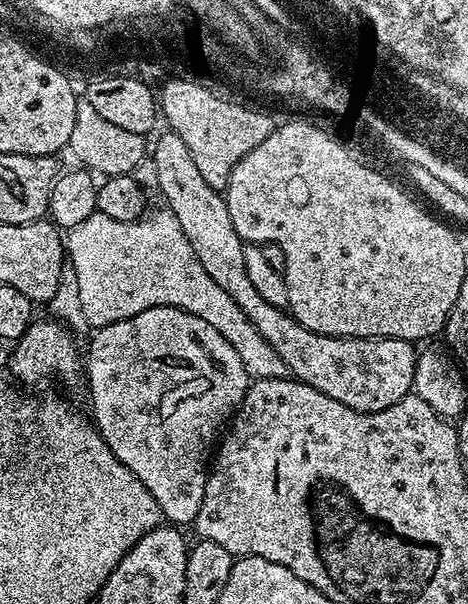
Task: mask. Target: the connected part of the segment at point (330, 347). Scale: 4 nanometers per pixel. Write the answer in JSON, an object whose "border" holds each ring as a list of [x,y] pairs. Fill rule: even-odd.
{"border":[[[166,132],[155,142],[155,176],[159,180],[159,190],[163,193],[166,209],[177,216],[189,248],[201,260],[201,268],[229,296],[281,360],[285,360],[290,377],[317,388],[333,400],[341,400],[349,408],[362,414],[381,412],[389,404],[397,404],[404,396],[412,393],[417,350],[414,345],[400,338],[338,338],[328,334],[318,334],[305,328],[286,309],[268,304],[245,272],[245,245],[237,236],[233,219],[229,216],[227,199],[218,190],[205,182],[189,152],[189,144],[174,132]]]}

